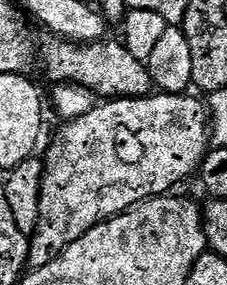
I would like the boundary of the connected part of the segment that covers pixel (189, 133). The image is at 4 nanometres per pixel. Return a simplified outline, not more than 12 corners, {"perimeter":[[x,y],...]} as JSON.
{"perimeter":[[199,95],[97,103],[44,160],[28,268],[171,193],[210,151]]}

